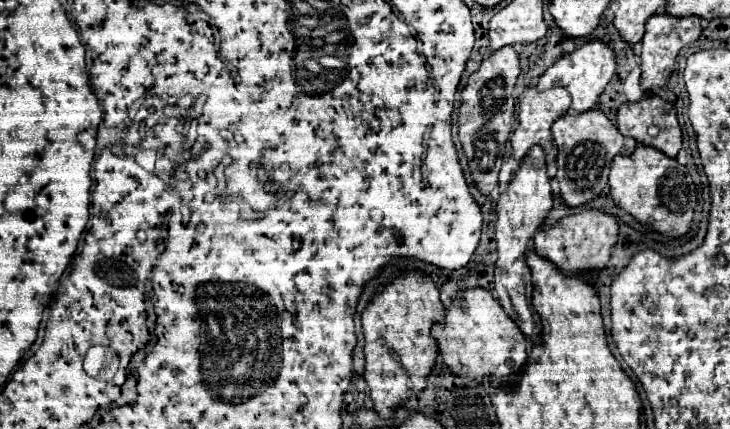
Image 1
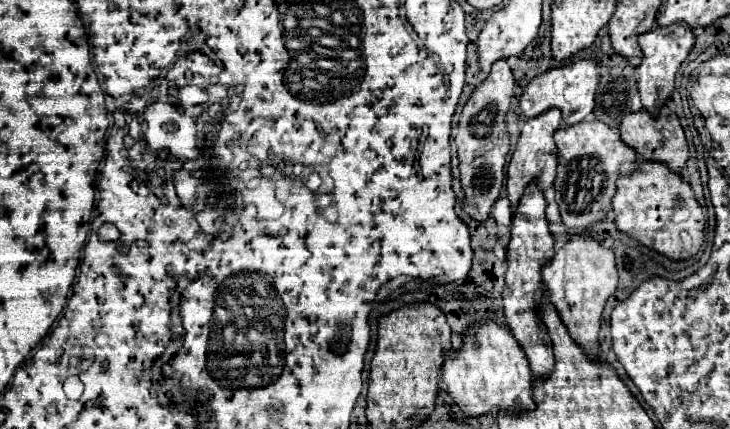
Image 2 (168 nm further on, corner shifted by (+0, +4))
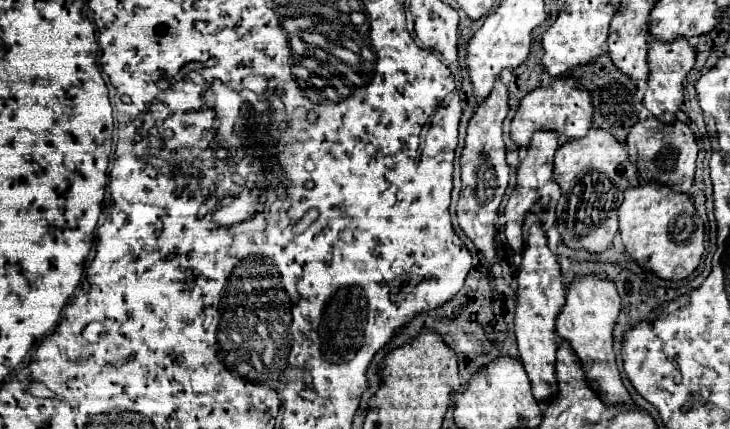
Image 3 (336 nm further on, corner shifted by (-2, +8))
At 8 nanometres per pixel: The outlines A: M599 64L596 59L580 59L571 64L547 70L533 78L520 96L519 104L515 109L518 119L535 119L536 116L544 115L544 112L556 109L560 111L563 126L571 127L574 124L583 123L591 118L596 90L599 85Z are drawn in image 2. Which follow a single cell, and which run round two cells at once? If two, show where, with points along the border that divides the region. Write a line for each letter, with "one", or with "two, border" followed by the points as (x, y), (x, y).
A: one

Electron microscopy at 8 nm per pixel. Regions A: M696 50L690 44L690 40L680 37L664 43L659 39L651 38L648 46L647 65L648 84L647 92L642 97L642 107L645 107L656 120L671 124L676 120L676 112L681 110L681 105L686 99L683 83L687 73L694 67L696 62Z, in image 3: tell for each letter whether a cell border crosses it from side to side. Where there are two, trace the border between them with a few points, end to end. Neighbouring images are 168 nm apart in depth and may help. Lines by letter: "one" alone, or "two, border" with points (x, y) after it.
A: one

